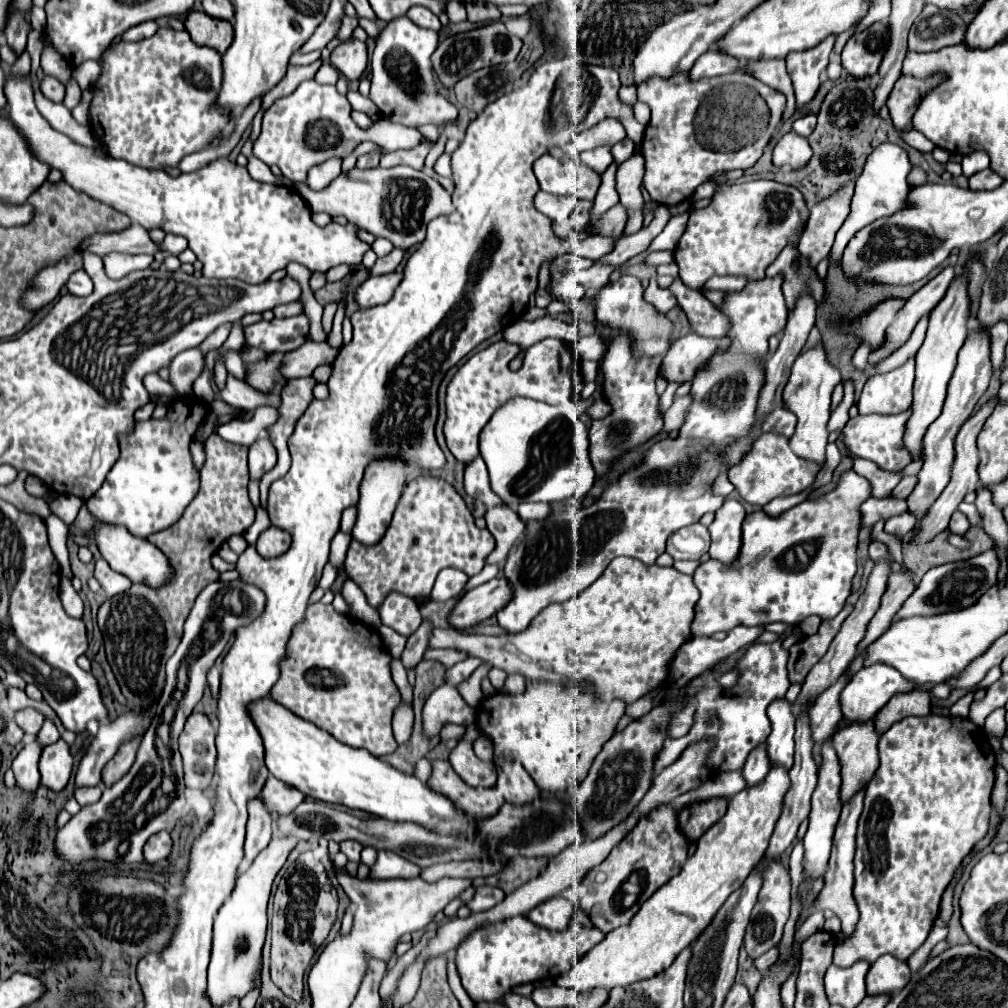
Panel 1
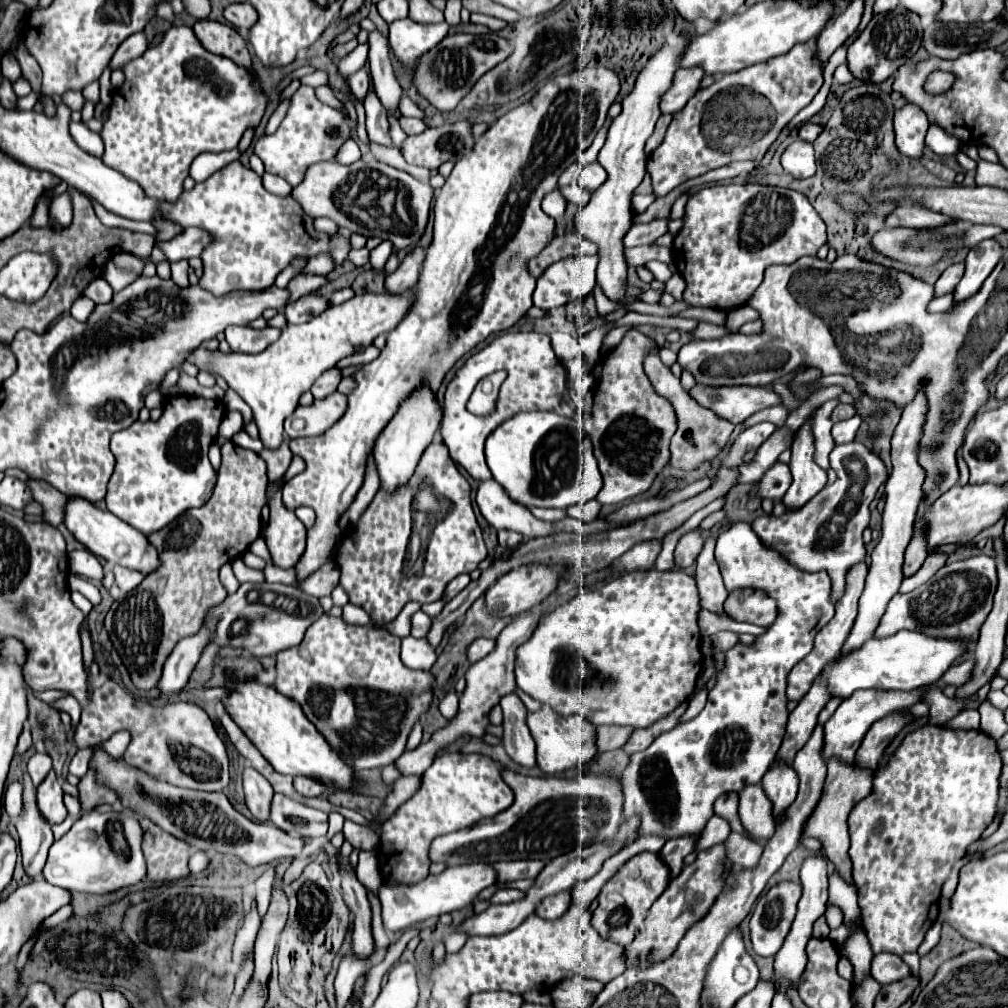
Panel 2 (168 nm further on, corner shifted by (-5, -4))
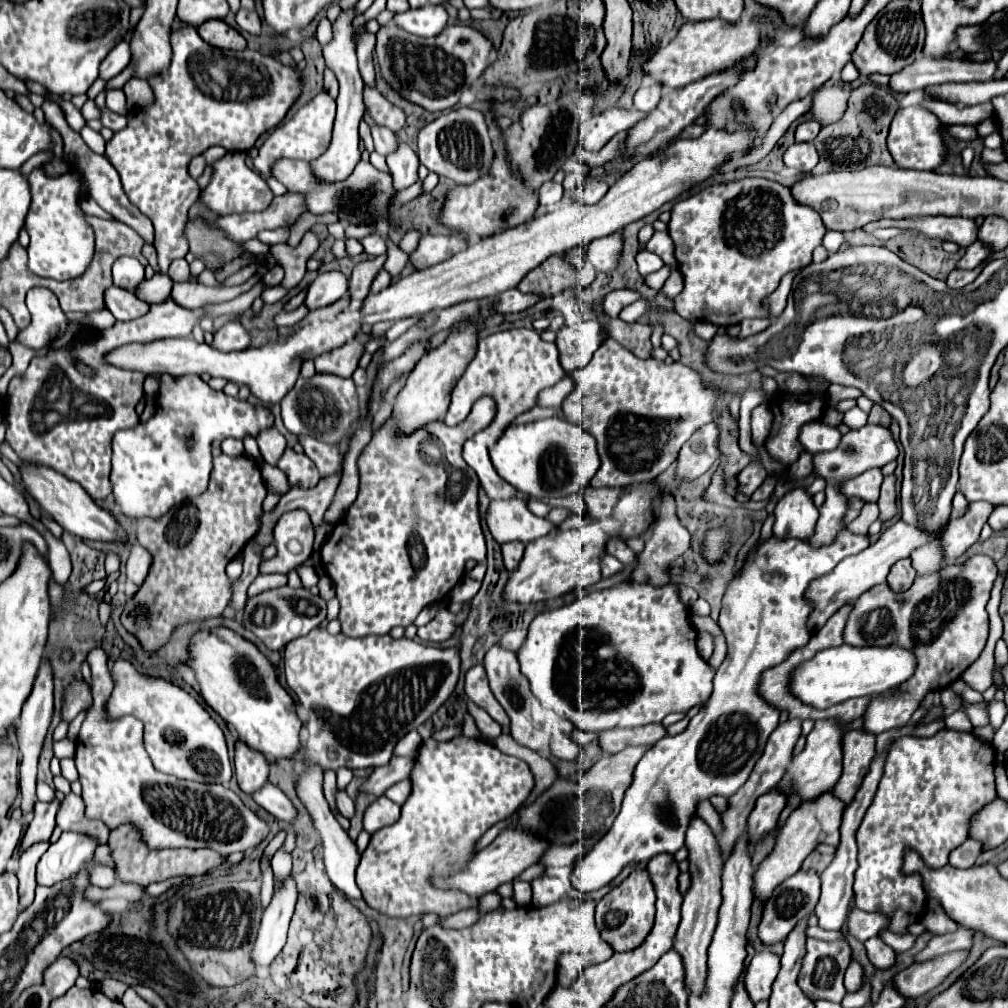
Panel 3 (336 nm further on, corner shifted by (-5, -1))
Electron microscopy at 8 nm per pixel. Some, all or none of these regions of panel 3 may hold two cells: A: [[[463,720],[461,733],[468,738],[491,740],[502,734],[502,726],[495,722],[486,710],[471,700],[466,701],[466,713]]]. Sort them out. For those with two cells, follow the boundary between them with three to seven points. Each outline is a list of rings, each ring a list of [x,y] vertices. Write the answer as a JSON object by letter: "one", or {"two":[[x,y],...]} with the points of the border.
{"A":{"two":[[466,712],[472,716],[476,728],[484,739]]}}

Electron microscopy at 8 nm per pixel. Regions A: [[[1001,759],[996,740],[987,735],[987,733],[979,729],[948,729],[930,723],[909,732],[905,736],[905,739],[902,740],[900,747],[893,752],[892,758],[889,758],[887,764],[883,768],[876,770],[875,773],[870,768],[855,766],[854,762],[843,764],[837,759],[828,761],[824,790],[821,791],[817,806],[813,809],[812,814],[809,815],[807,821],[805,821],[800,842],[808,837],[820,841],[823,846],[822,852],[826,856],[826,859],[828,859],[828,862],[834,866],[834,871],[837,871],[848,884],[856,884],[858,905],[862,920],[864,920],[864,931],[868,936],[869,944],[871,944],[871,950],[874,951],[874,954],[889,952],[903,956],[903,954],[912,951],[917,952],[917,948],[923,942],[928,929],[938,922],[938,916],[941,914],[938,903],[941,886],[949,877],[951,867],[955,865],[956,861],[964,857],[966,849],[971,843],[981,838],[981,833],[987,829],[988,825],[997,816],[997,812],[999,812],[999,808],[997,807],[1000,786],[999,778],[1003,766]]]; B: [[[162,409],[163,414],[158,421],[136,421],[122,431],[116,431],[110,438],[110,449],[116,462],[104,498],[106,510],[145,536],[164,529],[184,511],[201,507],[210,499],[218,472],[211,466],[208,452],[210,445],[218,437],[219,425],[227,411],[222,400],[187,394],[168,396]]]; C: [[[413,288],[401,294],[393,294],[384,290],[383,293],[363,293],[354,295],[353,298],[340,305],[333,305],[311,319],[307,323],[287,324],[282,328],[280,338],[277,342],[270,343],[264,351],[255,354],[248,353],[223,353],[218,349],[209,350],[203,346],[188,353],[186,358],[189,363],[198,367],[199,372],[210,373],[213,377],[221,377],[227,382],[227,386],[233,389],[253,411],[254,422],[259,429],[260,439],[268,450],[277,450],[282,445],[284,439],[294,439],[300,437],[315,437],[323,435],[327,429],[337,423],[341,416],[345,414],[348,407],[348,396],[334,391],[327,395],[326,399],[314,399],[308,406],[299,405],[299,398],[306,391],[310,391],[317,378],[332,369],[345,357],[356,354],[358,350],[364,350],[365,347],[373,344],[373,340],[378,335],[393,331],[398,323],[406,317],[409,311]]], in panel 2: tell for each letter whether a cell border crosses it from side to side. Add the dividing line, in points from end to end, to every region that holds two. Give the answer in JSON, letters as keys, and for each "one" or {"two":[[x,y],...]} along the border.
{"A":{"two":[[875,773],[871,790],[847,817],[847,851],[854,883]]},"B":"one","C":{"two":[[299,405],[283,421],[285,437]]}}

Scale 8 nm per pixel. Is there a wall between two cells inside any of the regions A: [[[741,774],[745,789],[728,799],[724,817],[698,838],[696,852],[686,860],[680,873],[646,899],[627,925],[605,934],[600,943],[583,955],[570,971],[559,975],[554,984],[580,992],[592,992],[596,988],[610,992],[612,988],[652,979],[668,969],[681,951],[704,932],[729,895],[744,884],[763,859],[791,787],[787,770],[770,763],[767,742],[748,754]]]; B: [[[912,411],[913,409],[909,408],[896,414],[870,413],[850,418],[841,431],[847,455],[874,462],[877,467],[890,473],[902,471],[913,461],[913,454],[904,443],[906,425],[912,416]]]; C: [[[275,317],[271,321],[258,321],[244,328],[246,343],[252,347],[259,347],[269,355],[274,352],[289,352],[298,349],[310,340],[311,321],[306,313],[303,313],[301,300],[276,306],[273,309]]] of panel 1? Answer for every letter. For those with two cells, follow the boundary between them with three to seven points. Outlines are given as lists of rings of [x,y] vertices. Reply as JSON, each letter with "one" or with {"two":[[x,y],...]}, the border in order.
{"A":{"two":[[771,764],[761,781],[756,785],[746,786]]},"B":"one","C":{"two":[[302,312],[294,316],[275,317]]}}

